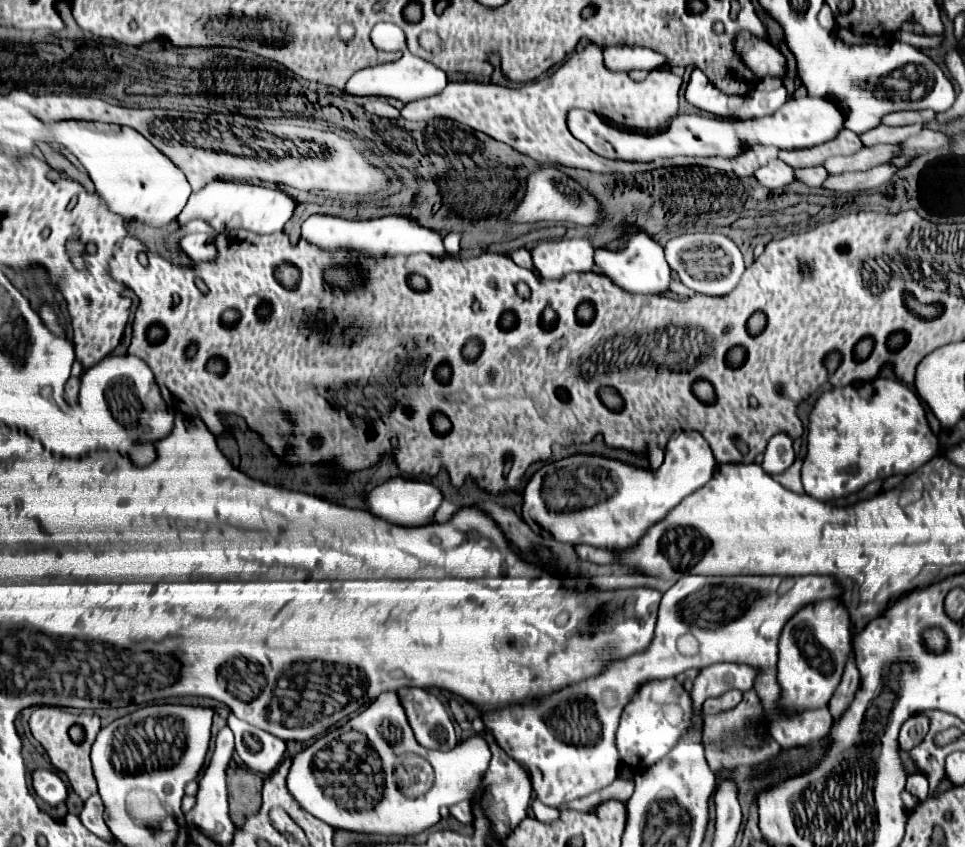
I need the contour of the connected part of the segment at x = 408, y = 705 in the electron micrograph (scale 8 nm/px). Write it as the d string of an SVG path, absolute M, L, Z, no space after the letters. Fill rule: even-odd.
M401 688L397 690L397 696L405 708L409 726L423 748L451 750L457 744L451 718L439 698L423 688Z

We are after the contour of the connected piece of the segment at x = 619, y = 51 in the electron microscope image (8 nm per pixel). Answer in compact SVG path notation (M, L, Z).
M609 46L605 48L605 66L617 72L629 72L635 68L653 70L663 66L663 54L643 46Z

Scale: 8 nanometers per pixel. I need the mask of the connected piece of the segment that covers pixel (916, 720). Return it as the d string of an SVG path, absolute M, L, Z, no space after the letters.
M925 714L911 716L901 726L901 732L899 732L899 748L903 752L909 752L913 746L917 746L921 742L921 738L925 738L927 730L929 730L929 718Z

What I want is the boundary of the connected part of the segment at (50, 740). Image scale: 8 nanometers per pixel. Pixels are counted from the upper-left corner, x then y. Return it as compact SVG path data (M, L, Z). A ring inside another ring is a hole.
M51 706L35 708L31 718L29 718L29 730L31 730L33 738L45 748L51 764L69 778L69 784L71 784L73 792L83 802L89 796L97 794L97 784L95 784L93 768L91 768L91 762L89 762L89 750L91 750L91 744L93 744L97 732L99 732L99 728L101 728L101 722L99 722L99 716L95 716L95 714L71 714L71 712L65 712L61 708L51 708ZM75 724L79 724L83 728L83 734L85 734L85 738L79 744L73 742L67 734L67 730Z

